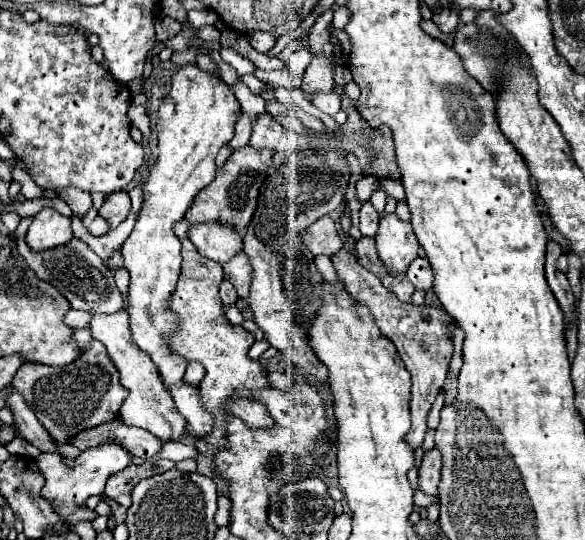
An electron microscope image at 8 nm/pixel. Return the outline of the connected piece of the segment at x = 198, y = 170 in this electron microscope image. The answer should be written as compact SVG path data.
M196 64L192 66L184 66L180 68L170 84L170 92L166 94L166 98L162 100L160 108L158 108L158 118L156 118L156 130L158 130L158 158L156 162L150 166L150 176L146 178L146 182L142 184L142 192L144 192L144 202L142 208L136 216L136 224L130 232L130 236L122 242L120 256L124 260L124 268L130 274L130 282L128 282L128 314L130 314L130 332L132 332L132 340L144 350L148 352L148 356L152 358L152 362L156 364L164 384L168 386L178 412L186 418L188 426L188 434L196 440L208 436L214 428L214 418L204 410L204 404L200 400L200 392L198 386L186 384L184 382L184 372L186 372L186 360L178 354L174 354L170 350L170 340L174 336L174 332L178 332L178 316L172 314L170 310L170 296L176 288L176 280L180 276L180 240L174 236L172 226L176 220L184 218L186 210L190 208L194 196L208 186L214 176L216 176L216 164L214 158L218 154L218 150L222 146L226 146L232 136L234 136L234 124L240 118L242 110L240 104L236 100L236 96L232 94L232 90L228 88L226 82L198 70Z

